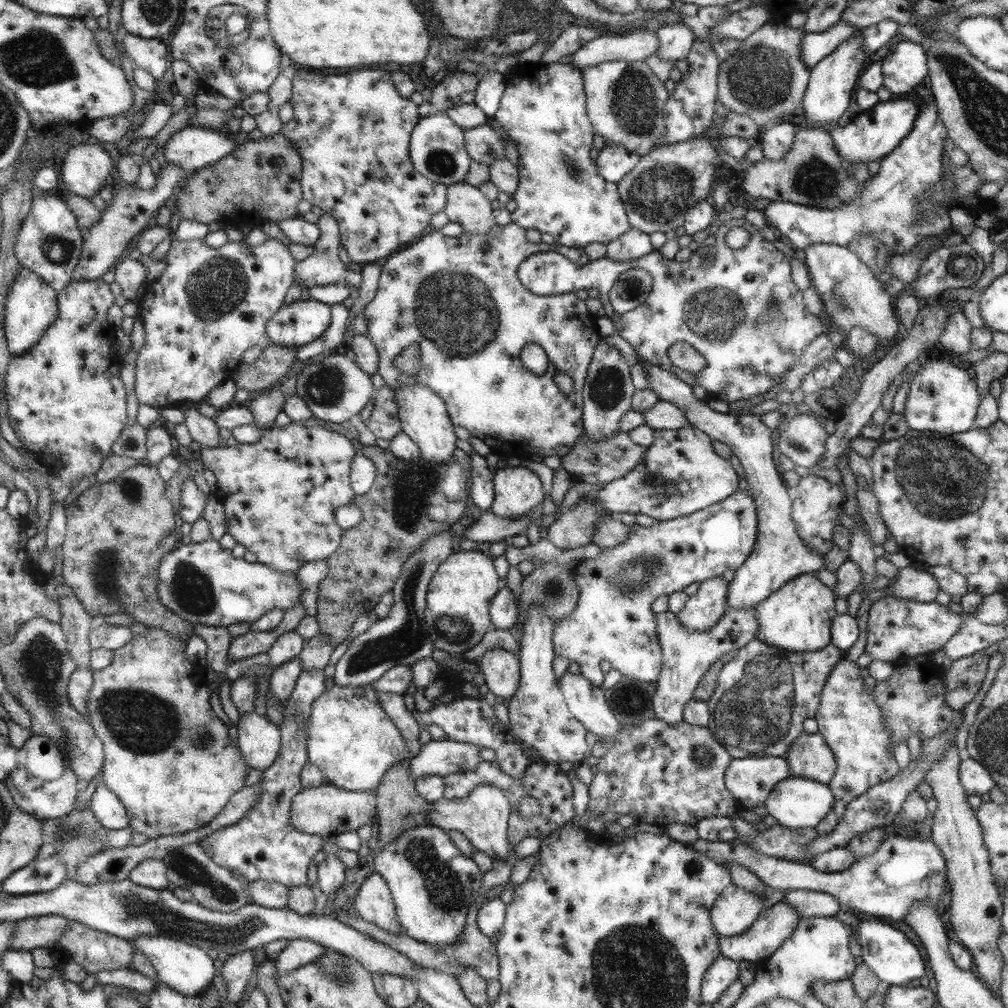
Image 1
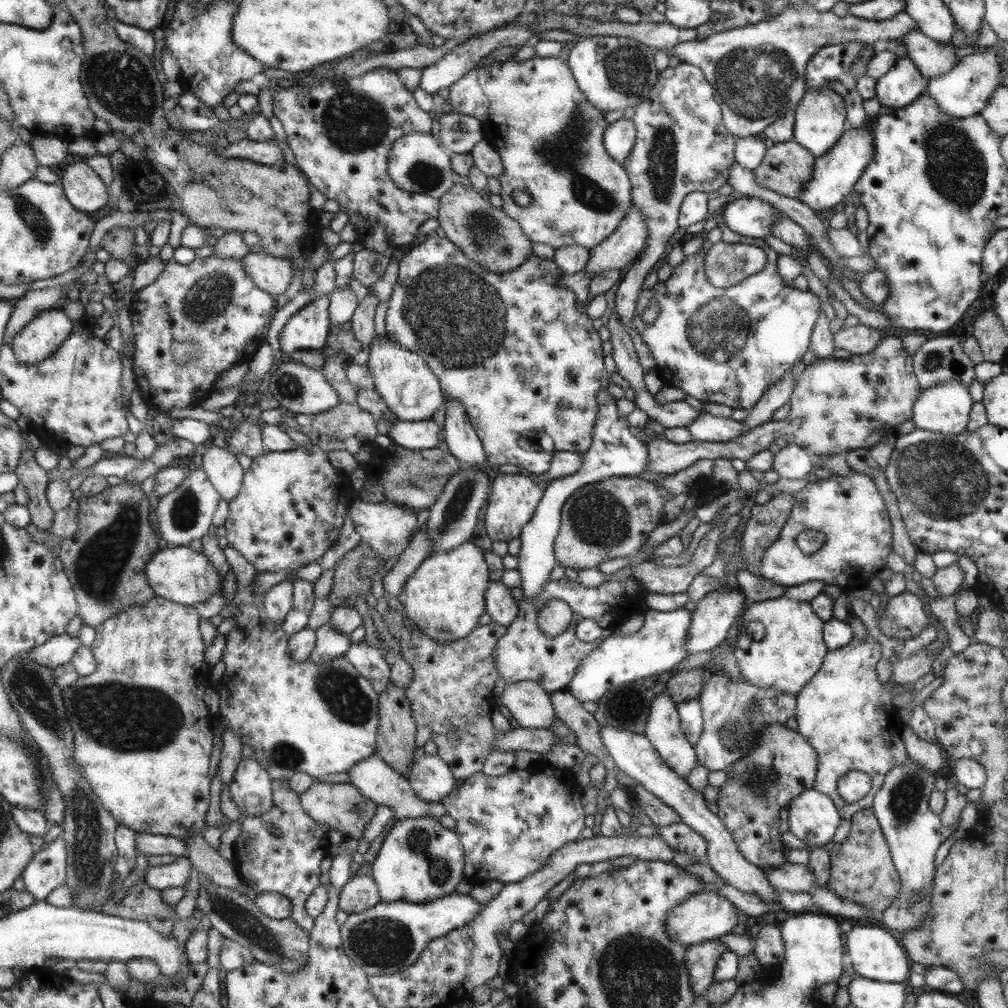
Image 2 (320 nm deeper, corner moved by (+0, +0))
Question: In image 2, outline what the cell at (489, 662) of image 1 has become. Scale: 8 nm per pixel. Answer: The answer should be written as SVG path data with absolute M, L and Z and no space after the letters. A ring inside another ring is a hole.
M522 680L505 685L499 702L507 708L518 727L549 729L553 723L549 695L536 682Z

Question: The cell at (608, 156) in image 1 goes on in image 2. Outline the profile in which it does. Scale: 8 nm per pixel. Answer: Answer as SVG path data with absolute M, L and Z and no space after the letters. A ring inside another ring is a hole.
M619 118L608 124L603 134L602 144L606 152L610 154L619 164L629 156L635 141L635 130L631 119Z

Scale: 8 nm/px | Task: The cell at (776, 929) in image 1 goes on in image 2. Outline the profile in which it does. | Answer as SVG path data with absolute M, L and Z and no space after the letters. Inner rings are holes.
M718 939L690 945L685 952L685 965L694 996L703 995L714 980L714 965L722 952L728 950Z

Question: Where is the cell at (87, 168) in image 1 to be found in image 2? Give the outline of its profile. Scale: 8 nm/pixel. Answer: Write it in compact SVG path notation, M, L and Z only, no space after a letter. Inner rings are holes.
M84 161L68 163L60 183L71 204L81 212L93 214L109 204L110 188Z

